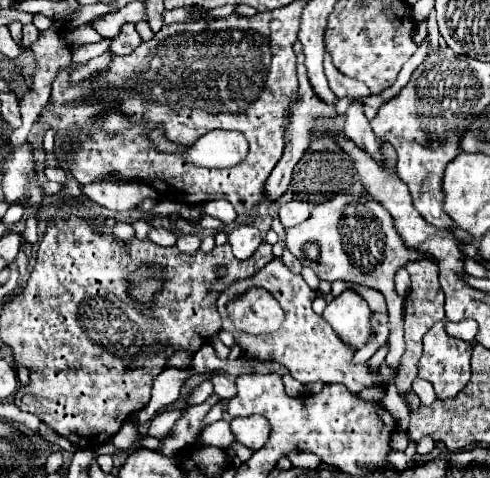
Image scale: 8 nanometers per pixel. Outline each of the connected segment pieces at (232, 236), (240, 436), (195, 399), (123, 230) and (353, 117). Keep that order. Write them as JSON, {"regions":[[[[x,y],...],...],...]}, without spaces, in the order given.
{"regions":[[[[241,222],[235,228],[231,228],[227,238],[229,238],[229,244],[233,248],[233,254],[239,260],[247,260],[257,250],[257,246],[261,244],[259,230],[247,222]]],[[[245,416],[231,420],[231,432],[235,434],[237,442],[245,444],[251,450],[259,450],[269,438],[271,426],[265,416]]],[[[201,382],[199,386],[195,386],[193,390],[191,390],[191,394],[187,396],[187,406],[195,406],[195,404],[201,404],[201,402],[205,402],[209,396],[213,394],[213,384],[211,382]]],[[[115,222],[115,224],[111,226],[111,234],[113,234],[113,238],[115,238],[117,242],[121,242],[121,244],[127,244],[131,238],[135,238],[133,226],[131,226],[131,224],[125,224],[125,222]]],[[[351,102],[345,112],[345,128],[343,132],[363,150],[371,152],[373,156],[379,156],[379,140],[371,130],[369,120],[363,114],[365,104],[363,102]]]]}

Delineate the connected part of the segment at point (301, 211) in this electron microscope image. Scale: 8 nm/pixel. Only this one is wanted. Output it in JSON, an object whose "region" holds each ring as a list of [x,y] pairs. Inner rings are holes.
{"region":[[[299,200],[283,204],[281,210],[279,210],[281,224],[285,228],[291,228],[291,226],[297,226],[297,224],[305,222],[311,216],[311,208],[313,208],[311,202],[299,202]]]}

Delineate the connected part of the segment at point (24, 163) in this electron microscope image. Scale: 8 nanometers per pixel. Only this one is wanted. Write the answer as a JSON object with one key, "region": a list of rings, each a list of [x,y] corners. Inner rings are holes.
{"region":[[[23,144],[15,148],[3,164],[3,194],[7,202],[19,202],[21,198],[29,198],[31,206],[37,206],[43,202],[43,192],[37,184],[37,178],[33,174],[35,170],[35,158],[31,152],[31,144]]]}

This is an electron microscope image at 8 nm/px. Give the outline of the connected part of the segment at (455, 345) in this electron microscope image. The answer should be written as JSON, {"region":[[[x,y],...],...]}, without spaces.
{"region":[[[437,322],[431,326],[431,330],[423,338],[423,356],[419,360],[419,378],[429,380],[433,384],[439,400],[455,398],[471,378],[471,366],[469,366],[471,354],[473,354],[471,342],[449,336],[445,332],[445,324]]]}

